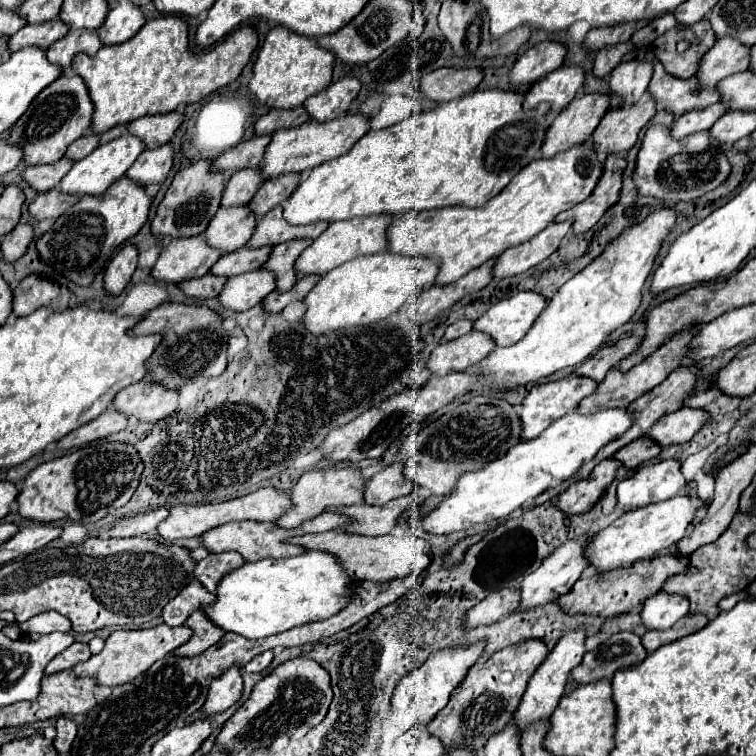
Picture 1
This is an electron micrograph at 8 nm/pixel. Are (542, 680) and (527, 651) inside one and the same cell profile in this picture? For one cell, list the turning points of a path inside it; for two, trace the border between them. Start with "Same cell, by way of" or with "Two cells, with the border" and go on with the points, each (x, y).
Two cells, with the border (512, 722), (514, 712), (521, 704), (531, 677), (550, 652)

